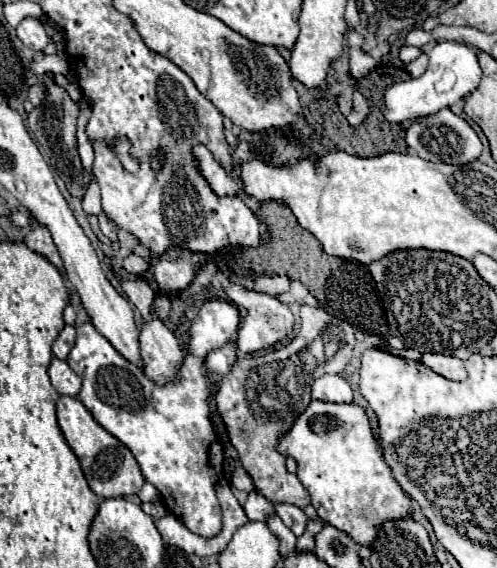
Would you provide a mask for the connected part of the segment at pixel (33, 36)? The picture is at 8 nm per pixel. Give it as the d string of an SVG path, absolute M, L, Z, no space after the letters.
M25 17L21 21L21 25L17 27L17 37L23 41L25 47L29 47L33 51L43 51L51 41L43 23L35 17Z

